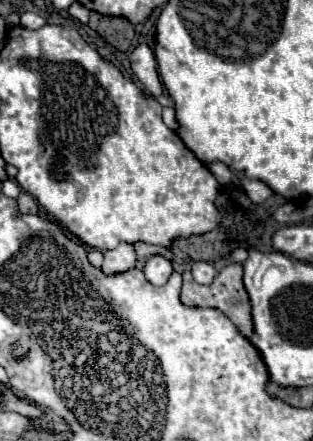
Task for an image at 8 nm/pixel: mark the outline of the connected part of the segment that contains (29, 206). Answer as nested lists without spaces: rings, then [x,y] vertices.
[[[22,191],[18,195],[18,209],[20,209],[20,213],[38,213],[38,203],[32,199],[30,193]]]

